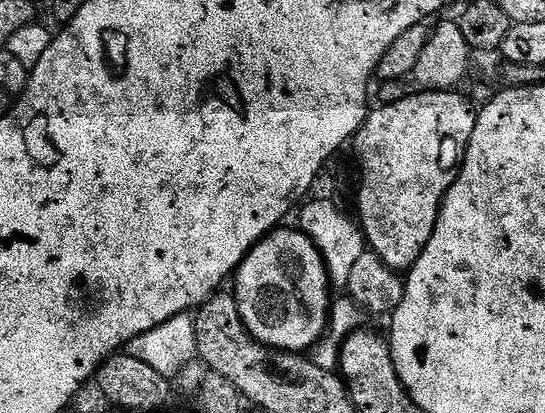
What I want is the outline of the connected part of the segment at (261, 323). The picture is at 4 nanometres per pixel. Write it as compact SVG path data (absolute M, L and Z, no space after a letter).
M276 227L267 233L252 249L247 252L233 274L235 289L233 296L245 327L272 351L286 351L302 354L303 349L311 349L319 340L324 340L329 329L331 307L333 304L333 289L327 278L327 268L317 251L317 247L298 227Z

